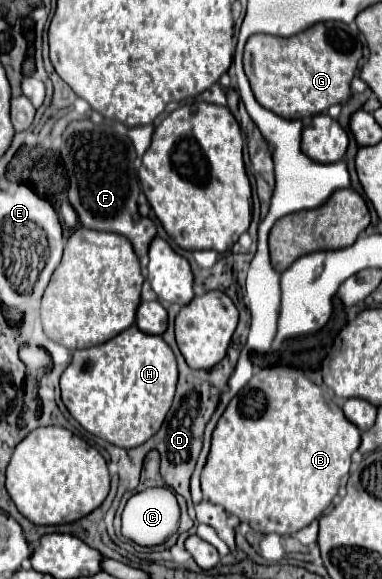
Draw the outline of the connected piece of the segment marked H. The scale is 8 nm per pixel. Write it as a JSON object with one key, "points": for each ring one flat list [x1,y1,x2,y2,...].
{"points":[[130,326,104,344,74,352,60,388,64,406,82,428,114,446,134,448,162,426,172,406,176,380,178,368,170,346,160,336,148,336]]}

